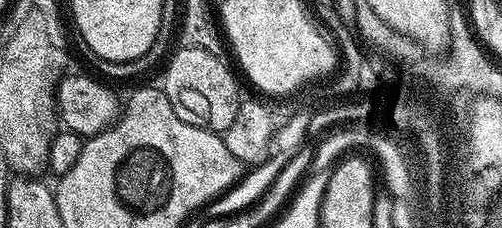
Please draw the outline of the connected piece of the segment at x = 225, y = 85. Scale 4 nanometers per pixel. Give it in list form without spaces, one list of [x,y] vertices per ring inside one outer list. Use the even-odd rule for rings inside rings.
[[[185,47],[176,51],[175,55],[172,53],[166,59],[167,75],[161,83],[169,104],[173,104],[173,112],[178,118],[185,120],[185,124],[216,132],[227,130],[237,117],[237,108],[241,101],[239,82],[235,79],[236,71],[231,71],[222,62],[224,59],[220,55],[210,54],[201,48]]]

